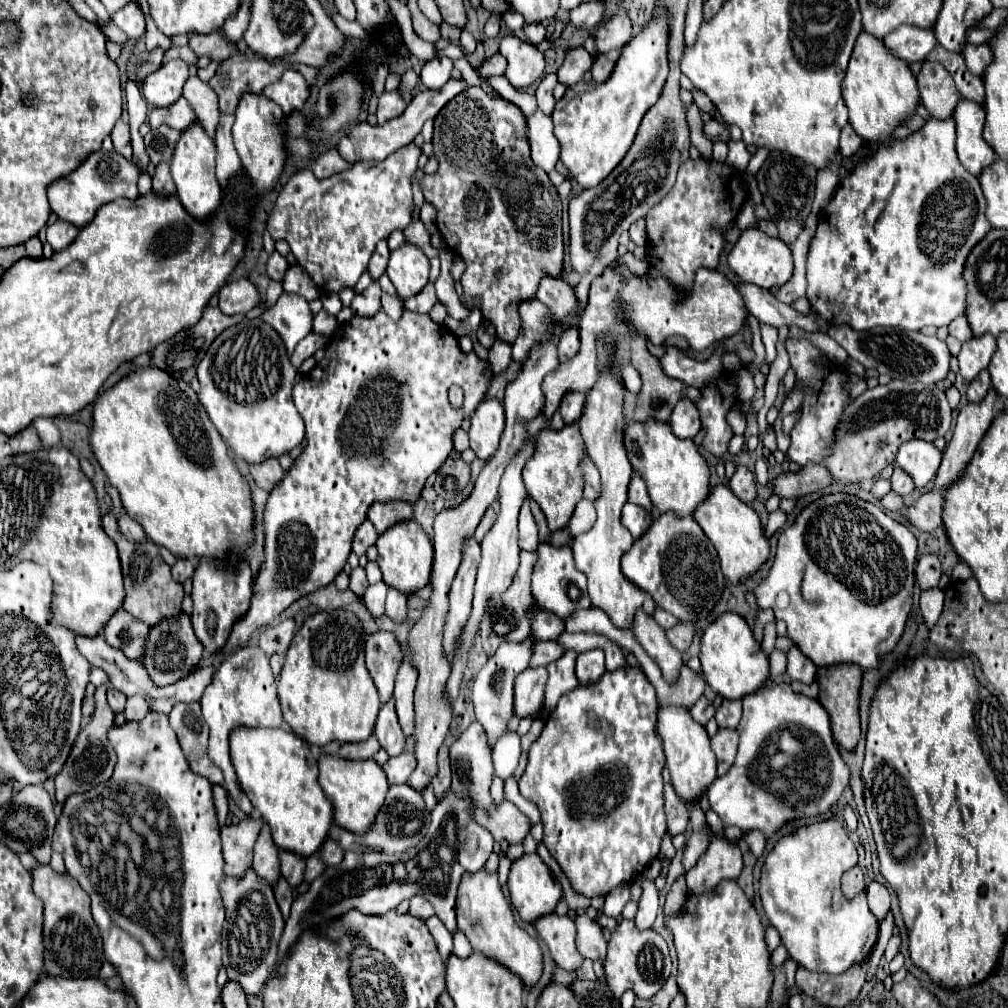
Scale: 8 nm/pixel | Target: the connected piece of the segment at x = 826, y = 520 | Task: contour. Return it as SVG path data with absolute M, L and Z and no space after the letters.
M834 493L834 495L826 495L826 497L820 497L818 501L810 503L796 517L796 521L780 533L774 565L772 565L768 577L754 589L754 595L756 595L756 601L758 601L760 609L772 609L776 619L784 619L784 623L788 627L788 635L796 641L798 649L806 657L810 657L814 661L816 667L828 667L828 665L840 665L840 663L854 663L854 665L860 665L862 669L876 669L880 665L882 657L888 655L896 647L896 643L900 641L900 637L902 637L902 631L904 631L908 613L912 609L914 563L916 563L916 537L914 537L914 533L904 523L892 519L886 511L882 511L874 503L868 503L868 501L858 499L854 495Z

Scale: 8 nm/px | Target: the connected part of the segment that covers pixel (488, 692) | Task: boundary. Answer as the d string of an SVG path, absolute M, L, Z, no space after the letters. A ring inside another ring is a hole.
M530 635L528 639L524 639L522 643L516 643L516 645L512 645L512 643L500 645L500 649L496 649L496 653L492 657L488 657L486 665L474 679L474 699L472 701L474 701L474 709L476 709L476 719L484 725L490 745L494 745L496 739L508 731L506 723L508 723L508 719L514 717L514 713L512 713L514 679L528 667L534 643L536 643L536 639Z

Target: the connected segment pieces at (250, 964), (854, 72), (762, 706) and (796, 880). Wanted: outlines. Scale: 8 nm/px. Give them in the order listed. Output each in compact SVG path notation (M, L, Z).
M248 869L242 877L224 877L220 881L220 895L226 909L226 921L222 929L222 945L224 945L224 967L228 971L228 979L238 981L246 993L260 993L262 985L268 979L268 971L276 963L278 939L284 929L284 919L276 905L272 887L256 879L256 873Z
M866 31L860 33L856 41L846 77L842 81L842 95L844 95L846 107L850 109L850 125L854 127L854 131L868 143L884 143L884 145L890 145L894 129L900 123L904 123L908 117L912 117L920 103L920 91L916 89L916 77L912 75L908 65L904 61L896 61L896 57L892 57L892 53L884 49L884 45L880 45L880 39L872 37Z
M774 683L762 687L742 699L744 713L738 725L740 745L734 765L724 777L718 777L708 789L712 809L720 815L724 825L736 825L744 831L758 829L770 839L786 821L816 817L828 811L848 785L848 765L842 761L838 745L830 731L830 717L826 709L802 693L796 693L788 683Z
M836 819L816 821L808 827L802 827L782 837L764 861L762 875L760 875L760 897L762 897L766 917L778 929L782 943L786 945L792 959L810 971L838 975L850 969L852 965L864 961L864 957L872 953L878 939L878 921L866 905L864 891L858 895L858 901L848 901L842 895L840 859L836 853L832 853L832 847L828 847L826 843L826 839L832 839L832 837L848 837L846 829Z

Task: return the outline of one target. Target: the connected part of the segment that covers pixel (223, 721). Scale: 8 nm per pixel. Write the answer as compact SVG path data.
M244 647L244 649L236 649L234 653L230 653L220 667L216 669L216 675L212 679L212 683L206 687L202 699L202 715L210 727L210 745L208 745L208 755L210 759L222 769L224 773L224 787L230 793L230 797L234 799L236 807L242 811L242 815L250 815L252 813L252 805L246 797L246 793L242 791L238 779L236 779L236 771L232 767L230 761L230 733L236 727L280 727L282 723L282 711L280 711L280 703L278 703L278 695L276 695L276 683L268 665L268 657L264 655L264 651L260 647Z

